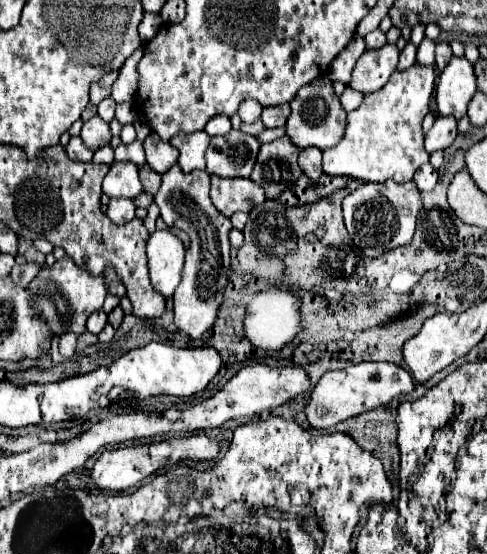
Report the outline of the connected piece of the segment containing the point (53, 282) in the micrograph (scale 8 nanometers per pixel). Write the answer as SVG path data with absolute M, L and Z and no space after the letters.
M68 255L62 259L56 259L54 265L46 267L32 283L30 283L32 299L36 301L40 313L48 319L48 327L54 335L62 335L66 331L84 333L86 331L86 319L90 313L102 309L102 303L108 295L106 291L106 279L104 275L92 275L80 265L72 263Z

